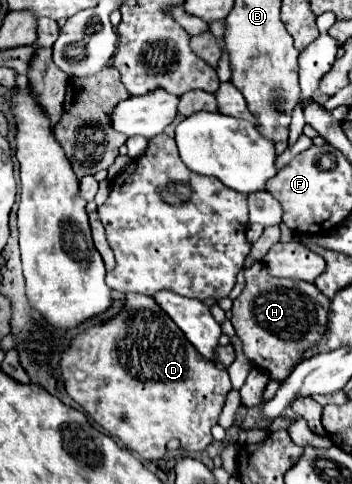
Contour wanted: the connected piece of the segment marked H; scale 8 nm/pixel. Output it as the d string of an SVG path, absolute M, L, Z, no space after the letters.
M253 261L245 269L245 289L233 301L231 323L241 339L245 357L273 379L287 379L303 355L325 335L329 299L313 283L277 279L267 273L263 261Z

